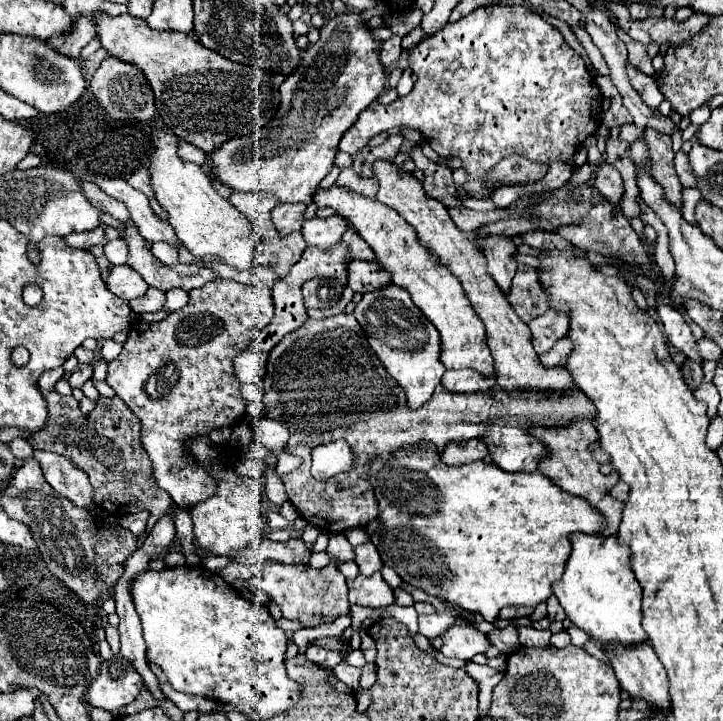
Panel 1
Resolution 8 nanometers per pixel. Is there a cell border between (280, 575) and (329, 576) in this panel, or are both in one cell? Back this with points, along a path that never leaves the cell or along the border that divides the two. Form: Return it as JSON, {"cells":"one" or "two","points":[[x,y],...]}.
{"cells":"one","points":[[281,574],[313,591]]}

